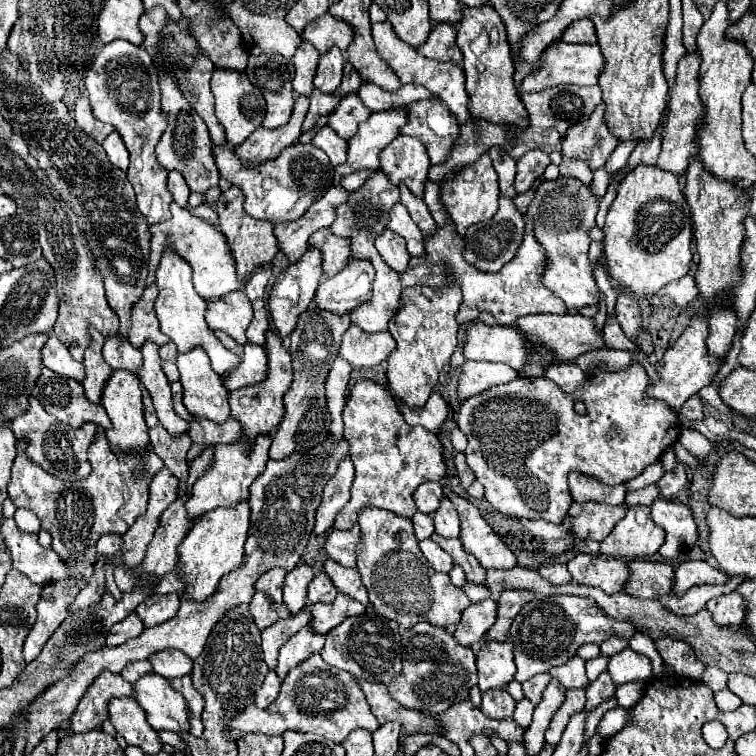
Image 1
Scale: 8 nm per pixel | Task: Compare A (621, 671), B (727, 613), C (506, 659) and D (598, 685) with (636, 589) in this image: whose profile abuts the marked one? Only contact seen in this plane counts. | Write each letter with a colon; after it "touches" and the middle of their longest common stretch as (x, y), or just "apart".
A: apart
B: apart
C: apart
D: apart

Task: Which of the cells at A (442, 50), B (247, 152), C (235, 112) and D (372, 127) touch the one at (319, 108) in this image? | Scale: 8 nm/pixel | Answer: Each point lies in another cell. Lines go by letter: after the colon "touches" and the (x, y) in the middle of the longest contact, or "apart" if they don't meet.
A: apart
B: touches (305, 115)
C: apart
D: apart

